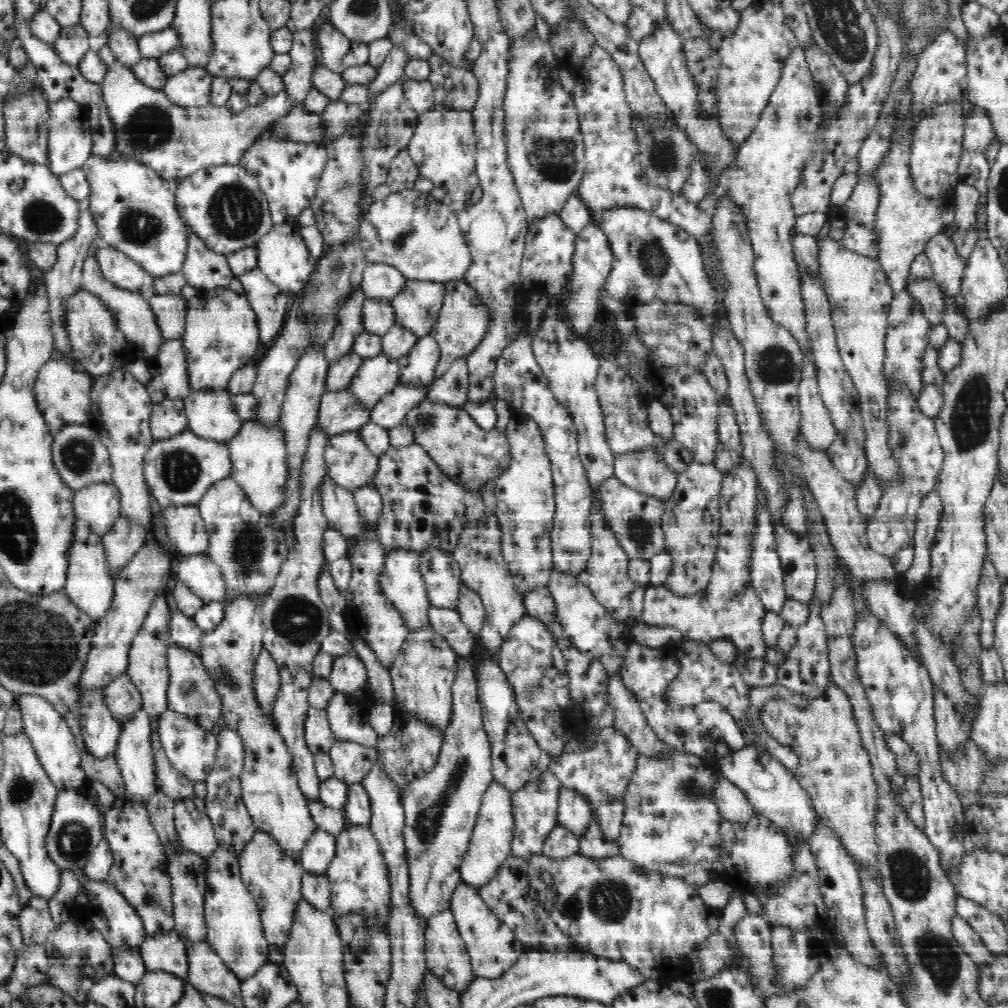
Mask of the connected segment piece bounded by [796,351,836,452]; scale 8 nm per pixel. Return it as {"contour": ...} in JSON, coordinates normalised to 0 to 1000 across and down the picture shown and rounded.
{"contour":[[[796,348],[796,377],[792,385],[790,399],[794,400],[796,412],[794,429],[804,444],[819,448],[827,435],[827,425],[824,411],[813,394],[811,378],[811,366],[802,358],[802,351]]]}

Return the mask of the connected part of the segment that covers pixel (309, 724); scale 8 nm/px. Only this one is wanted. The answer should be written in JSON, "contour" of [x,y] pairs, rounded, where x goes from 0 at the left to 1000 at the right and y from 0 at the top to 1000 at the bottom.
{"contour":[[[306,702],[306,713],[303,717],[303,733],[306,742],[312,747],[325,747],[334,735],[326,720],[324,706],[314,702]]]}

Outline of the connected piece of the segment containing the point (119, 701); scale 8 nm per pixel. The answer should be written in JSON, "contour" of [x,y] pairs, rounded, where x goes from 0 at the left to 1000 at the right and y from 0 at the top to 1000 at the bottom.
{"contour":[[[125,668],[110,675],[101,686],[105,701],[120,718],[125,717],[142,702],[141,689]]]}

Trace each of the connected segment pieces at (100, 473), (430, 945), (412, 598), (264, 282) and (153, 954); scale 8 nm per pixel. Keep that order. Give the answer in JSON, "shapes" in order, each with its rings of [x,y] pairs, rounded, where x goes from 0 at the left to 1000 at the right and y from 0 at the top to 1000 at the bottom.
{"shapes":[[[[67,421],[56,428],[55,438],[52,439],[52,452],[60,472],[72,487],[93,479],[110,478],[112,464],[107,445],[101,440],[96,428],[87,421]]],[[[446,902],[438,904],[435,908],[426,909],[423,912],[421,931],[423,932],[422,951],[424,960],[445,982],[452,983],[453,986],[462,984],[472,968],[468,964],[466,947],[463,944],[462,936],[455,928],[451,911]]],[[[393,544],[384,548],[381,562],[375,572],[375,584],[382,592],[382,596],[397,608],[398,616],[406,628],[428,623],[427,604],[429,602],[424,593],[424,584],[416,562],[416,550],[410,546]]],[[[256,265],[244,268],[235,276],[254,311],[255,321],[258,322],[258,339],[261,341],[272,337],[278,331],[282,314],[286,312],[286,291],[280,290],[275,282],[266,278]]],[[[175,923],[147,929],[137,939],[147,963],[165,963],[184,971],[187,964],[185,934]]]]}

